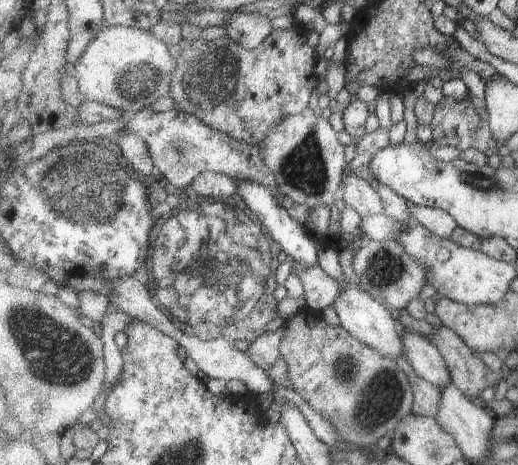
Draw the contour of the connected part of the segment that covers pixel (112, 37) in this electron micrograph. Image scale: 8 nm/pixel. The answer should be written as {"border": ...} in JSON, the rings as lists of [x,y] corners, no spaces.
{"border":[[[106,26],[87,46],[72,74],[78,81],[82,98],[109,105],[134,115],[150,107],[159,98],[169,97],[173,72],[177,68],[168,44],[155,38],[155,34],[131,26]]]}

